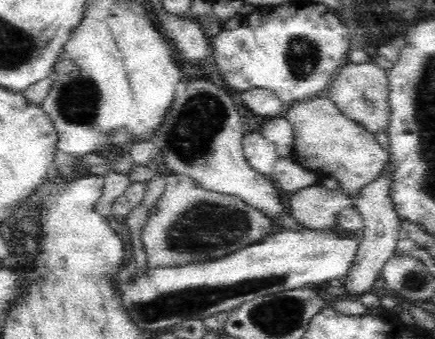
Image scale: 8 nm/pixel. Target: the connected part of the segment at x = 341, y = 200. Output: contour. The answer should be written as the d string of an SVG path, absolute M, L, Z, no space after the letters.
M319 183L298 190L289 200L289 214L307 229L332 228L338 213L353 204L353 199L340 188L328 190Z

